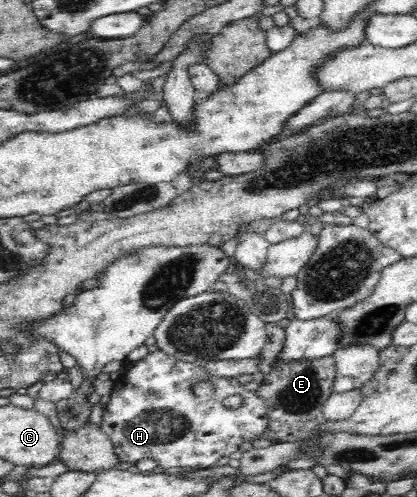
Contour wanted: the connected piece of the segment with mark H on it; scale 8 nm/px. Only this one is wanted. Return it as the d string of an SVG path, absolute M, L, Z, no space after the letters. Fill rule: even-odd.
M159 350L127 364L120 374L114 376L111 400L103 407L102 414L103 422L99 428L114 442L115 453L120 460L135 464L150 458L160 466L160 470L170 467L212 467L223 456L238 450L240 443L256 439L260 432L266 431L268 424L261 398L256 398L254 391L246 390L244 384L238 384L236 378L224 378L219 383L213 383L211 377L203 374L200 366L174 360ZM211 383L209 393L196 393L198 386ZM231 394L239 394L244 398L240 408L230 409L222 405L222 400Z

